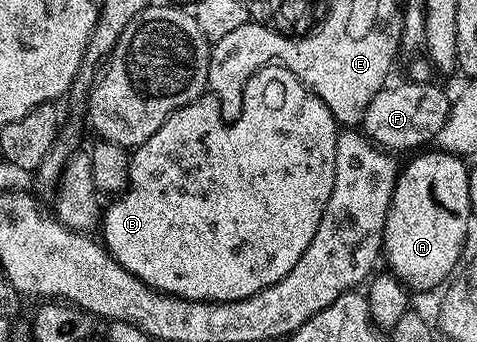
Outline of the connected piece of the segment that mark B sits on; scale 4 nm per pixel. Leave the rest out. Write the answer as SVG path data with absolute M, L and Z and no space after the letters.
M265 65L263 69L256 71L256 75L252 75L252 79L248 79L242 92L242 110L235 121L228 123L224 120L220 103L213 95L203 95L197 97L192 104L180 107L175 113L168 115L160 131L156 131L152 139L131 152L125 190L111 200L114 202L107 209L105 206L100 217L101 244L124 271L136 275L136 279L162 293L170 293L173 297L183 297L189 301L248 299L264 291L264 287L272 287L280 279L284 279L284 275L288 275L288 271L292 271L292 267L300 263L300 255L308 251L308 243L312 243L316 227L320 227L320 219L332 195L332 183L336 179L336 139L339 132L340 126L334 120L332 111L328 111L328 107L297 75L283 65Z

